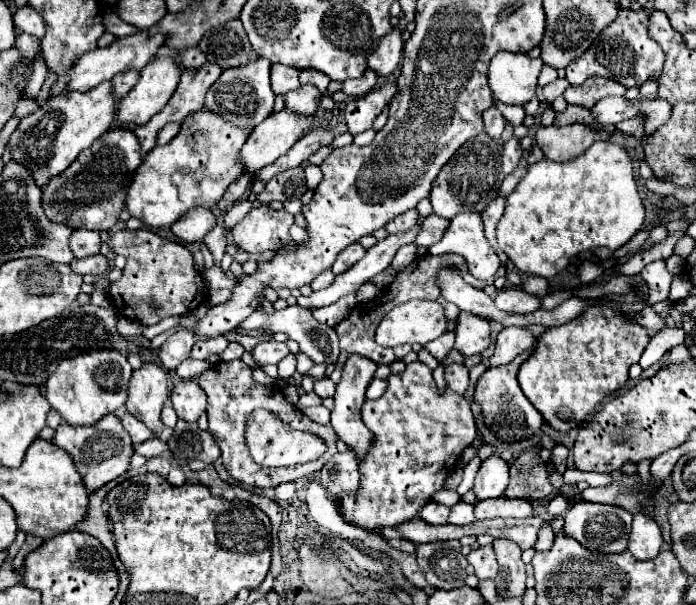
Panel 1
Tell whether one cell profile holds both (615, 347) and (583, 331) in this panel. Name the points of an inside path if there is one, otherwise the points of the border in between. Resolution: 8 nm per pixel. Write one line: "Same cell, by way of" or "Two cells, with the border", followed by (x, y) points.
Same cell, by way of (605, 339)

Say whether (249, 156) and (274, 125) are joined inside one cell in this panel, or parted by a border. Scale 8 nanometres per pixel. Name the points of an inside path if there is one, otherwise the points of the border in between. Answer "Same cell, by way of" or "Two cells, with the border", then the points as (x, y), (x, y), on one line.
Same cell, by way of (263, 141)

